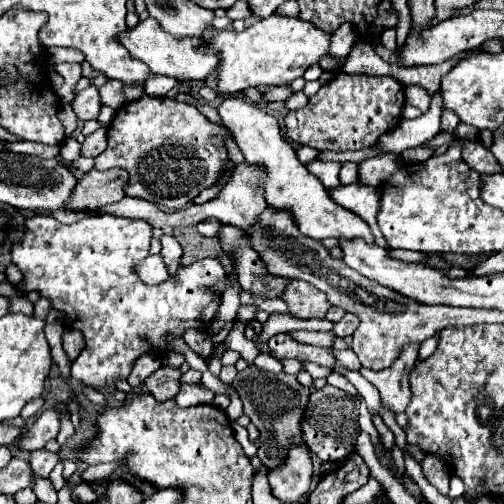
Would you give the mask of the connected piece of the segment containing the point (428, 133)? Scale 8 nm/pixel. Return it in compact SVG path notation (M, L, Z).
M437 92L431 100L431 108L423 116L419 116L417 120L399 120L399 124L391 128L391 132L385 132L375 142L379 154L401 154L403 150L421 146L429 142L433 136L437 136L441 106L443 106L443 98L441 92Z

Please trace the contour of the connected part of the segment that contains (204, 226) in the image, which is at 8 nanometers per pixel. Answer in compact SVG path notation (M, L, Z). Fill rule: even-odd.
M205 220L205 222L199 222L197 224L197 230L203 234L203 236L217 236L221 224L217 220Z

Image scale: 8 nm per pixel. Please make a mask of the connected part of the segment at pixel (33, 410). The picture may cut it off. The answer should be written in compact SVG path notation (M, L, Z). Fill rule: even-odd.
M37 396L37 398L33 398L31 402L25 404L25 408L21 410L21 416L23 416L25 420L29 420L29 418L33 418L41 408L43 408L43 396Z

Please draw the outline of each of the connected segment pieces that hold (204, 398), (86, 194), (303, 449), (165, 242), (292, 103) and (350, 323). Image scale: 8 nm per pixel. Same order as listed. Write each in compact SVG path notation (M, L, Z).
M181 384L179 394L175 396L179 406L195 406L195 404L211 404L215 392L203 384Z
M113 168L113 170L89 170L79 178L75 184L75 192L67 202L67 210L99 210L107 204L119 202L125 192L123 186L127 184L127 172Z
M295 444L283 460L283 468L269 470L271 492L281 502L299 502L311 484L311 454L305 444Z
M161 236L161 256L165 260L179 260L181 258L181 246L173 236Z
M302 92L293 93L287 101L285 101L285 105L289 110L298 110L300 108L304 108L308 104L309 98Z
M345 314L337 324L335 324L335 334L345 338L349 334L353 334L353 330L359 326L359 318L355 314Z

